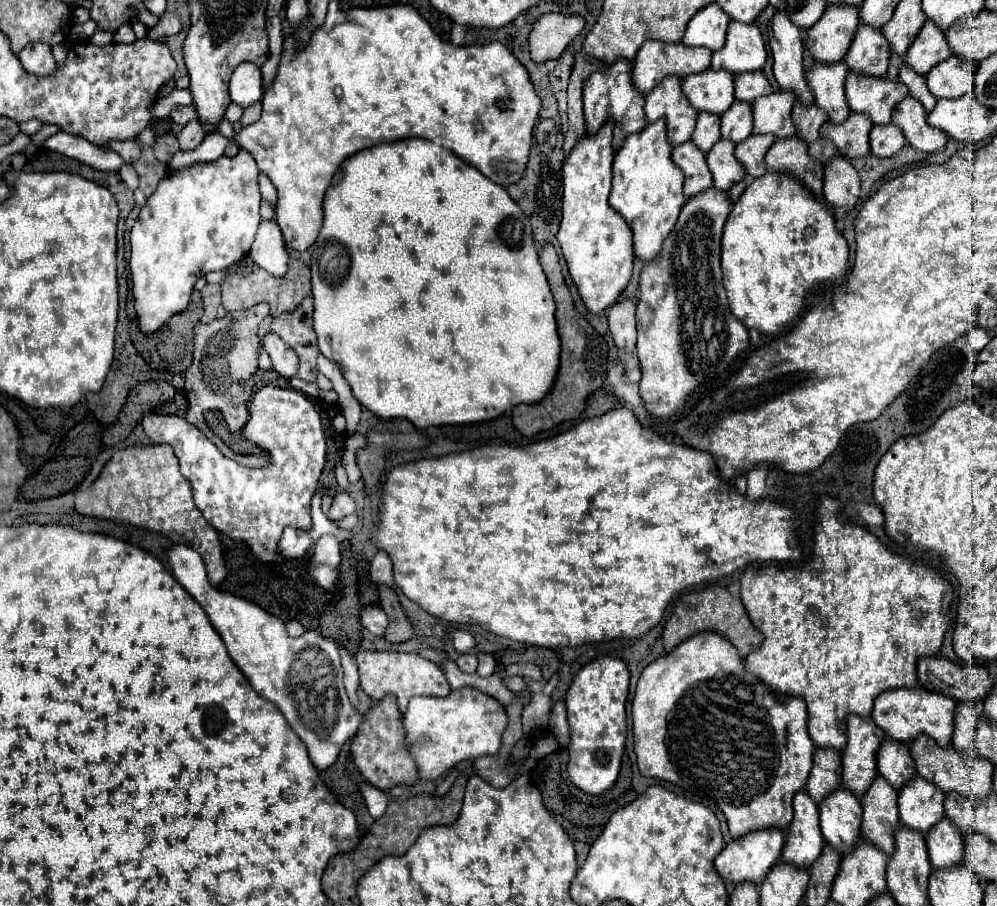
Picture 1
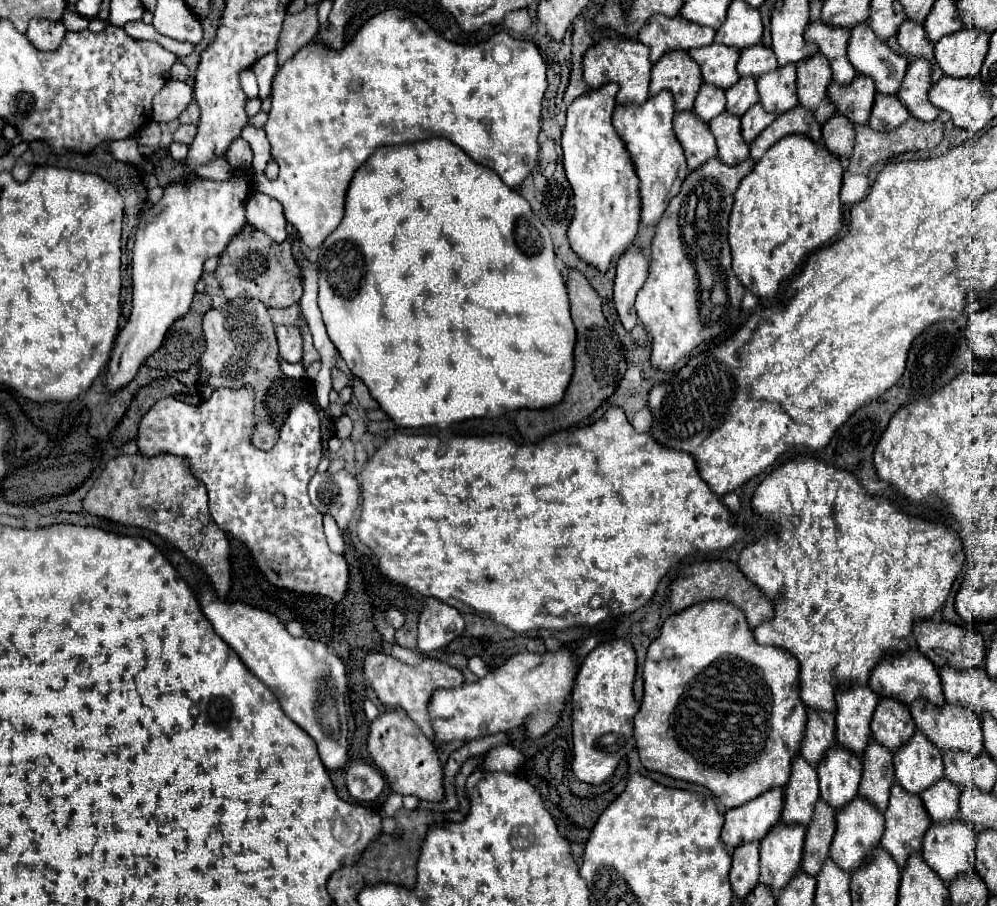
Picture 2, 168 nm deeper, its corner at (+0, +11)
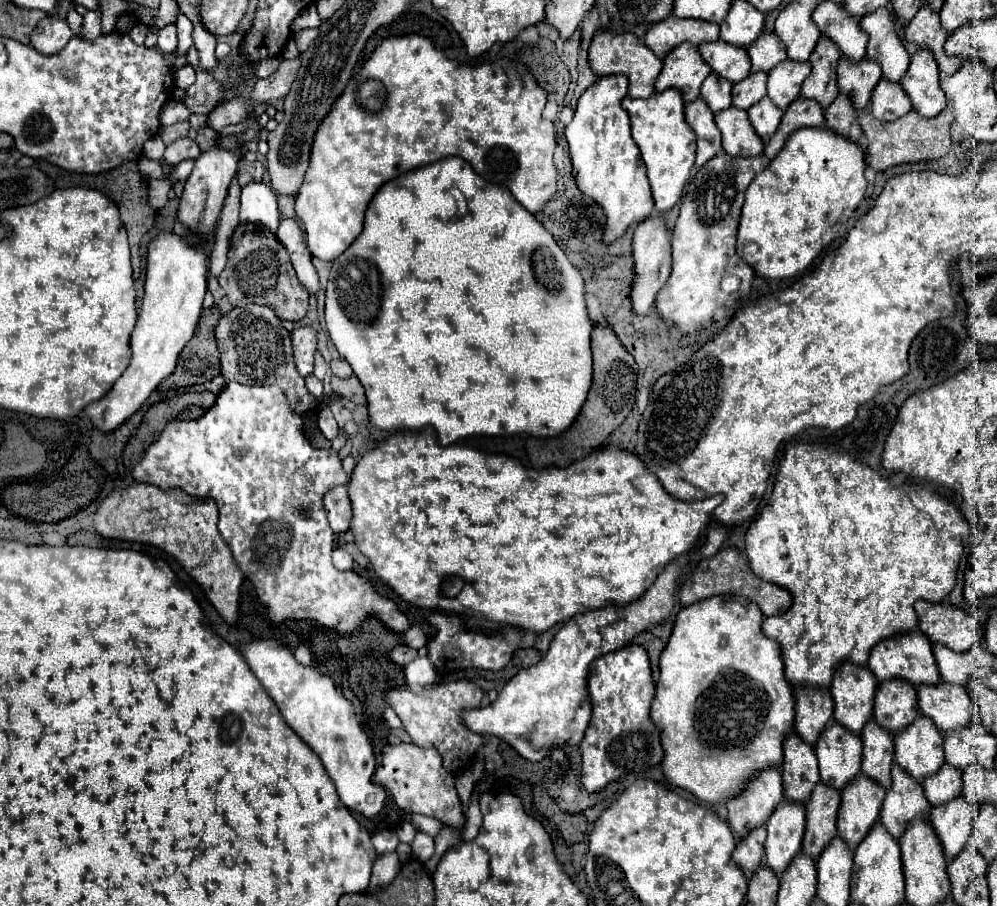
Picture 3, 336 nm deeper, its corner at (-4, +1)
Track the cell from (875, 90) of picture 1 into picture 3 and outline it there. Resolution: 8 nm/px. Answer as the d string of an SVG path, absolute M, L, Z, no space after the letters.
M882 6L868 16L862 16L860 26L870 36L866 56L882 66L884 78L888 78L890 82L900 82L910 64L910 54L898 38L892 10L888 6Z

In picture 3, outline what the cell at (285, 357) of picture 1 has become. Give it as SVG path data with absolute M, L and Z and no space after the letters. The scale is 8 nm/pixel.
M300 326L292 332L294 346L294 362L302 376L310 376L314 370L314 354L316 354L316 330L310 326Z

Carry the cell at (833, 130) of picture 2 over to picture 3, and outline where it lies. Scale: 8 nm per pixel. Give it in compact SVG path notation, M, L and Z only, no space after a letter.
M838 94L836 100L824 110L826 116L826 126L854 142L860 142L862 138L862 128L856 116L856 110L852 106L852 100L844 94Z

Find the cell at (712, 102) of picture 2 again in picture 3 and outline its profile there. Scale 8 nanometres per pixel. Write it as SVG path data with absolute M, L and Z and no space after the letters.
M710 72L702 84L702 98L708 102L712 112L720 112L732 104L732 82Z

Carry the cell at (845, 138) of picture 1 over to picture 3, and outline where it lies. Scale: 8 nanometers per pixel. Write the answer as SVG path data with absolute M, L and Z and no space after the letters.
M842 56L838 62L840 92L852 98L856 110L868 108L872 90L880 78L882 78L882 68L874 60L862 58L860 62L850 62L846 56Z

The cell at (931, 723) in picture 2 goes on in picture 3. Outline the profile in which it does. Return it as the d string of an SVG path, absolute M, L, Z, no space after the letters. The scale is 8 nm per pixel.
M938 680L936 684L922 684L918 690L920 712L934 720L940 732L958 730L972 722L976 708L968 688Z

